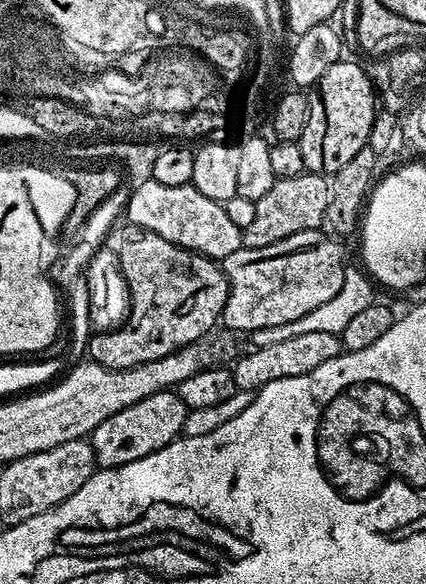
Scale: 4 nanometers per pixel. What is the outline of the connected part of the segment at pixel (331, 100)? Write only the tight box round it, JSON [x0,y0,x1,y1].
[300,61,378,177]

